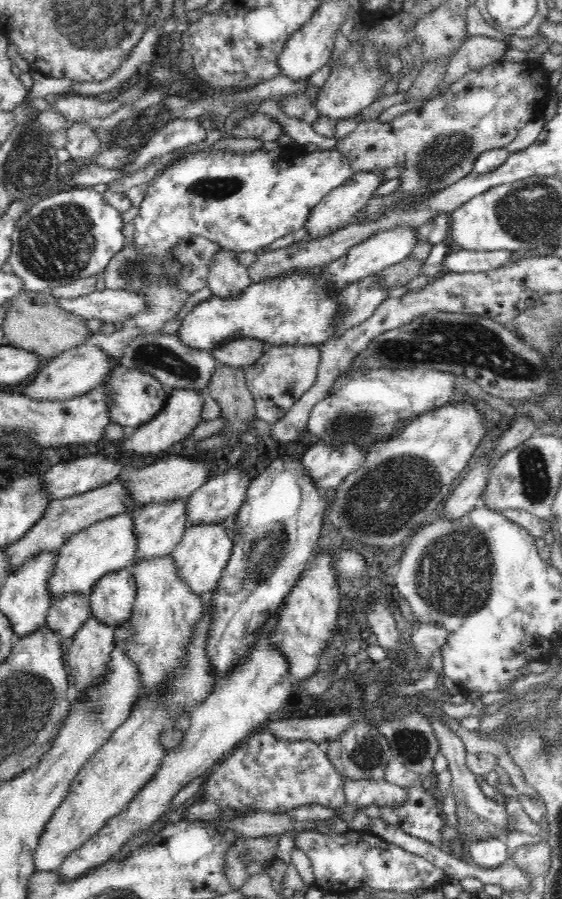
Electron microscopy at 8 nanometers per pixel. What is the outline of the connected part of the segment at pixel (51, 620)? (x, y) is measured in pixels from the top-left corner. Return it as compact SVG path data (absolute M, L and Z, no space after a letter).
M70 592L51 602L46 624L57 636L61 636L60 640L72 639L90 615L89 598Z

